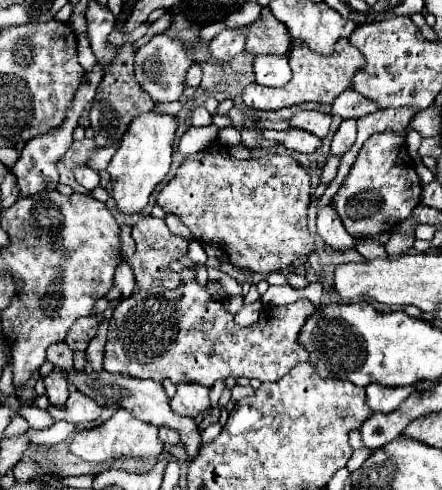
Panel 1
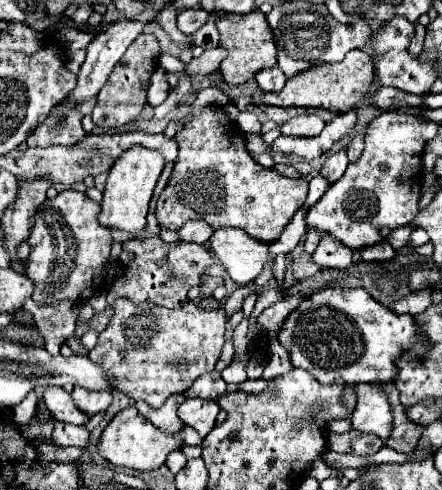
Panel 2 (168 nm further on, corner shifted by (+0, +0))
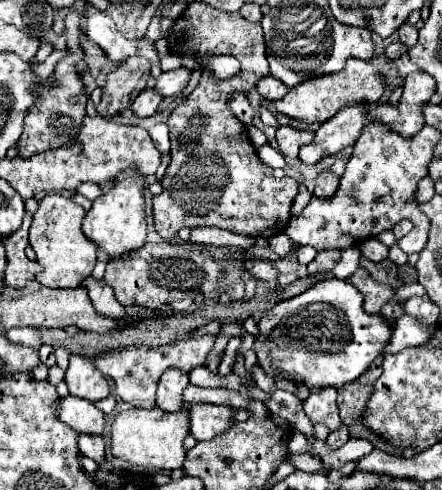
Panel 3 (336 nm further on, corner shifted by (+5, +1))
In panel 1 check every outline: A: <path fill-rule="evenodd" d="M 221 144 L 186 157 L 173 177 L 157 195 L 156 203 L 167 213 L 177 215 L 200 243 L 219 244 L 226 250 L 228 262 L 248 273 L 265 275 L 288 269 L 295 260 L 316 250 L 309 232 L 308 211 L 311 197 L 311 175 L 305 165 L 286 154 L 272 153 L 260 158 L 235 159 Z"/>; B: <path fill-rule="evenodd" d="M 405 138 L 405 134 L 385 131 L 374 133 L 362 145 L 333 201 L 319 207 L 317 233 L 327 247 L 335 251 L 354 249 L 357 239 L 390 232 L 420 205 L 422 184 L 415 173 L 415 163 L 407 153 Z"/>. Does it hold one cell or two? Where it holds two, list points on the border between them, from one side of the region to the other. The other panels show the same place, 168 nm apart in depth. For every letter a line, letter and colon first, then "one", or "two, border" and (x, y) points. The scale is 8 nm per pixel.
A: one
B: two, border (331, 203), (334, 205), (334, 209), (343, 227), (356, 239)

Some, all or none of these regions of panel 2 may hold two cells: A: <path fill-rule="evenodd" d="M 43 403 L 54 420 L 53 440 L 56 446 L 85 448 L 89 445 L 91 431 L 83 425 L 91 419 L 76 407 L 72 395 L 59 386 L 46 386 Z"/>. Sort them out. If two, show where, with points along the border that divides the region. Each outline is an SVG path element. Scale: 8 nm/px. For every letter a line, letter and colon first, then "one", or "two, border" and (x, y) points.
A: two, border (54, 421), (60, 420), (82, 426)

